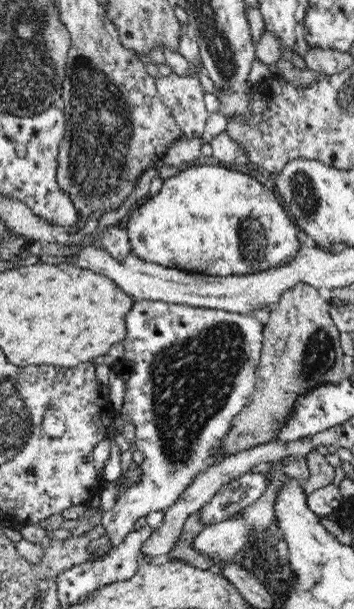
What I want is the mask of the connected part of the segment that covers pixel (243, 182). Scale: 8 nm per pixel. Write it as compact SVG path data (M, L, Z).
M204 163L195 168L188 167L182 169L177 176L173 176L173 178L169 178L169 180L164 180L163 189L158 194L152 197L146 197L143 202L138 203L126 217L122 225L129 235L133 254L141 260L199 275L224 277L229 275L258 273L291 262L291 259L297 256L299 249L302 247L300 238L298 237L299 228L295 227L292 218L279 202L278 194L274 191L271 184L260 184L255 178L251 178L249 174L242 174L242 172L235 171L229 168L228 165L220 163Z

